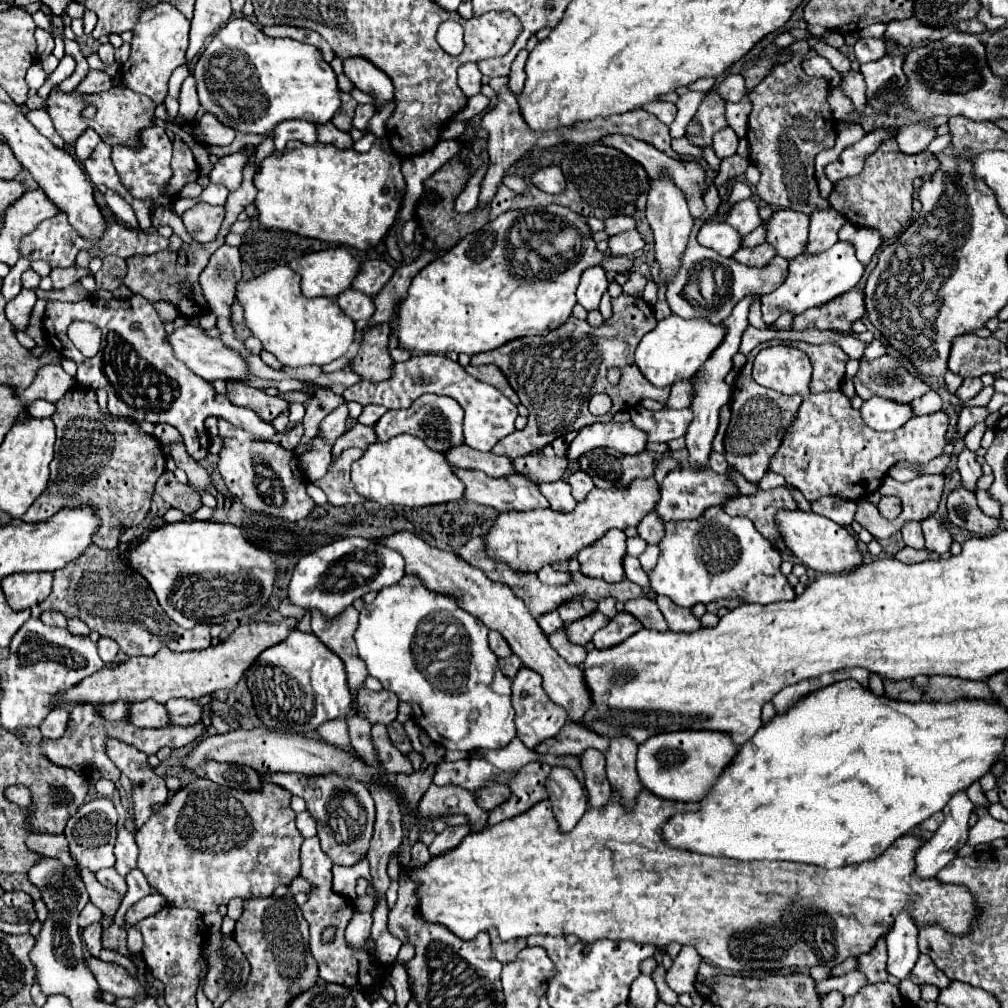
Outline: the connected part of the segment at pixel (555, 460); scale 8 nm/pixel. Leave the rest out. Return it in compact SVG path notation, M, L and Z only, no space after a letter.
M570 431L570 433L562 435L560 439L554 439L552 443L548 443L548 447L544 447L540 451L528 453L524 457L516 457L512 461L514 471L518 471L520 475L524 475L526 479L530 479L536 485L562 479L562 475L568 467L568 461L562 455L574 437L576 437L576 431Z

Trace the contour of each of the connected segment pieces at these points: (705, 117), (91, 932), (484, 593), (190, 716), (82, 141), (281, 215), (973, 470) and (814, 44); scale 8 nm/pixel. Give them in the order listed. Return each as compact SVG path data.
M708 91L706 99L700 103L700 109L696 113L696 119L702 123L702 135L700 137L688 137L690 143L694 145L710 145L712 143L712 135L716 131L720 131L722 127L726 127L726 119L724 119L724 99L716 99L716 91Z
M94 923L94 925L86 927L82 931L82 939L84 939L90 955L92 957L98 957L100 949L102 949L102 927L100 927L100 923Z
M398 531L388 537L380 537L378 543L392 551L398 551L404 557L406 575L418 577L424 583L424 587L428 587L430 591L452 595L464 611L478 617L488 629L498 631L508 641L514 655L518 655L526 667L542 675L548 697L552 697L552 701L556 701L560 707L566 707L572 721L584 715L584 707L588 707L588 691L584 691L584 679L580 675L580 669L570 663L564 663L564 659L556 655L544 631L538 627L536 619L528 615L524 603L520 603L520 599L516 599L516 595L512 595L512 591L506 585L488 579L480 569L468 565L460 555L450 551L440 551L410 531Z
M172 699L166 703L170 725L192 725L202 719L202 705L188 699Z
M86 129L86 131L84 131L84 135L80 135L80 139L74 143L76 159L78 159L80 163L84 163L84 161L92 155L92 151L94 151L94 147L96 147L98 143L100 143L100 137L96 135L96 131Z
M394 101L382 105L372 117L368 131L376 133L378 141L368 153L354 149L338 149L324 143L302 145L274 153L260 161L254 175L258 189L256 209L258 221L266 227L292 231L296 235L322 239L354 249L368 249L376 245L394 225L400 207L400 193L406 185L398 183L392 173L396 169L394 155L384 155L380 141L386 131L386 121L394 113Z
M964 449L960 455L958 455L958 471L960 471L960 475L962 475L962 485L966 487L966 489L970 489L970 491L974 491L976 489L976 481L980 479L980 475L982 475L982 467L980 467L980 463L976 461L976 455L974 455L974 451L970 451L970 449Z
M812 37L808 39L808 45L810 45L812 49L816 49L816 51L818 51L818 55L826 57L826 59L832 63L832 67L834 67L838 72L845 73L851 69L851 63L848 61L848 57L846 57L846 55L842 55L838 49L834 49L834 47L826 45L826 43L820 43L820 41L812 39Z

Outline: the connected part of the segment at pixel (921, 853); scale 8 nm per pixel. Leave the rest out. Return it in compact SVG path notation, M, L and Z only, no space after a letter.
M966 789L958 791L942 809L946 817L944 823L916 853L916 875L920 879L936 877L936 873L956 857L958 849L966 845L972 809L974 805L966 795Z

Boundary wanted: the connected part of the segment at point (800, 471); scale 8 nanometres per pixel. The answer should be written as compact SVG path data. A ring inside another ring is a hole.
M828 391L828 393L802 393L804 403L800 405L800 411L796 413L796 419L788 431L788 435L782 439L780 449L770 461L770 471L776 471L784 475L786 483L800 489L802 495L808 501L816 501L822 495L836 495L844 499L858 499L862 495L876 491L888 473L888 469L898 461L910 461L910 463L928 463L942 455L944 447L950 443L946 439L948 429L948 417L942 411L936 411L932 415L924 417L912 417L904 427L898 431L880 433L870 427L864 427L860 413L850 405L850 399L842 391Z

